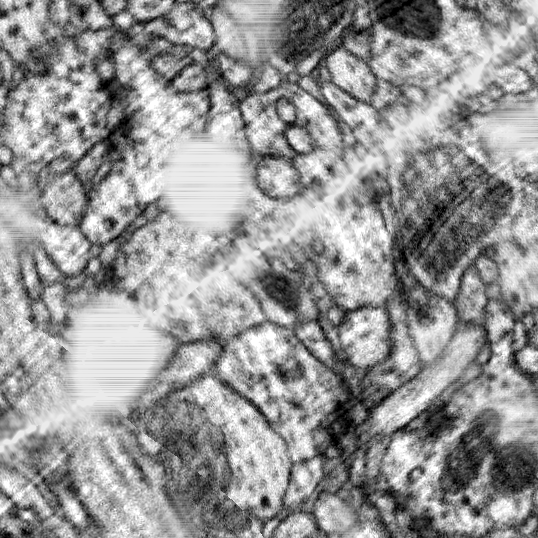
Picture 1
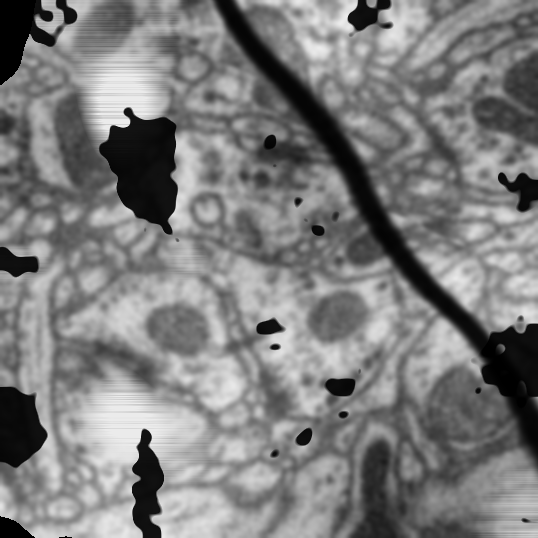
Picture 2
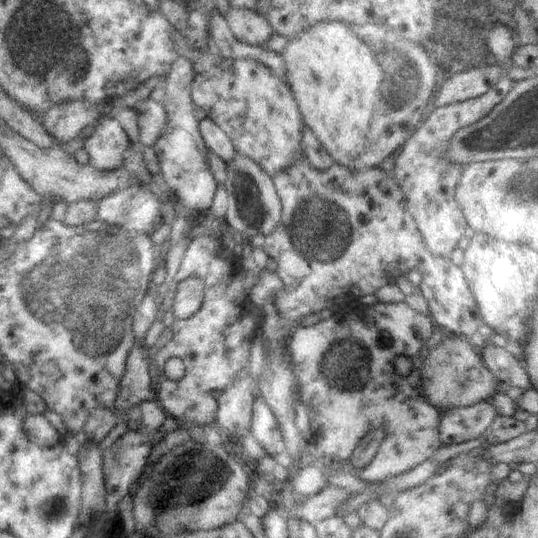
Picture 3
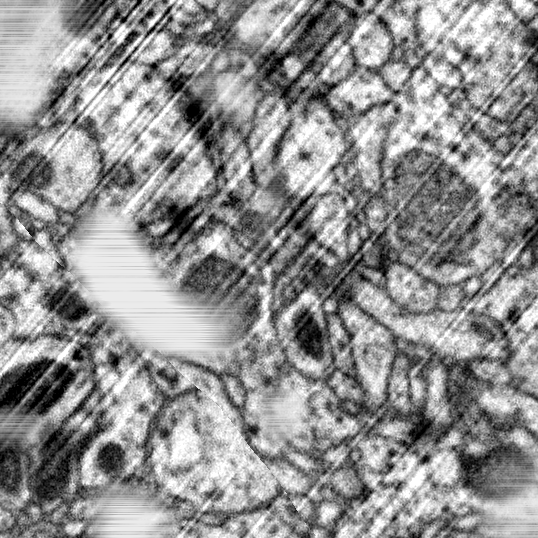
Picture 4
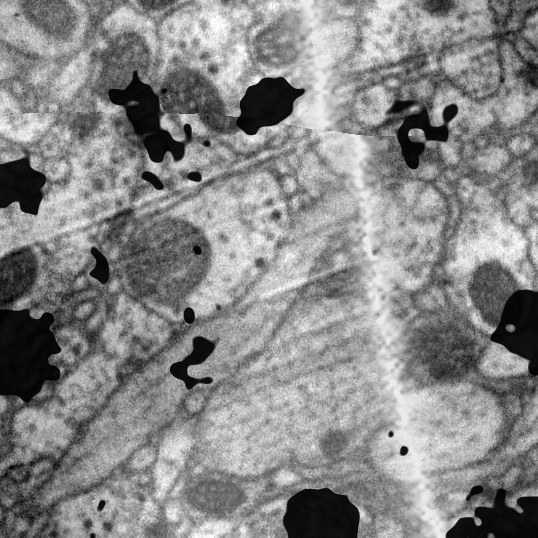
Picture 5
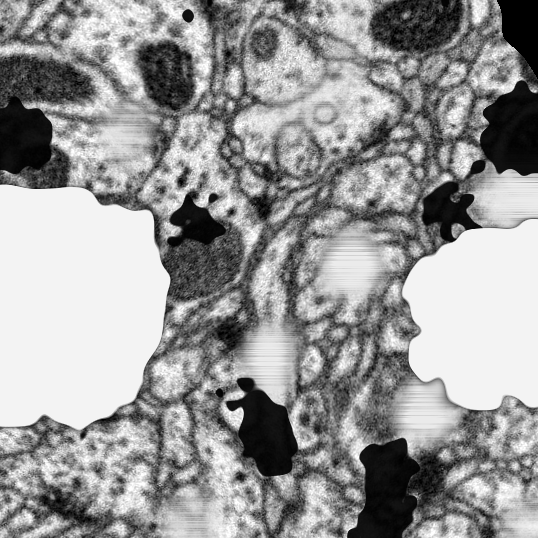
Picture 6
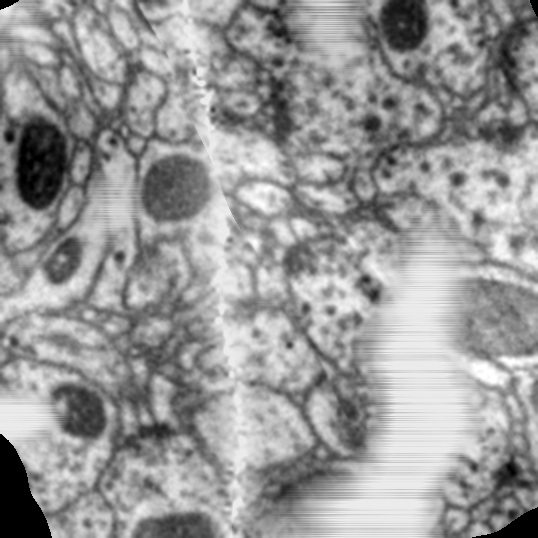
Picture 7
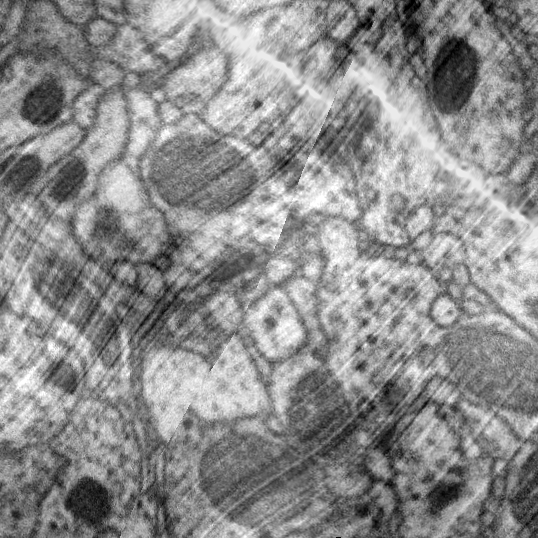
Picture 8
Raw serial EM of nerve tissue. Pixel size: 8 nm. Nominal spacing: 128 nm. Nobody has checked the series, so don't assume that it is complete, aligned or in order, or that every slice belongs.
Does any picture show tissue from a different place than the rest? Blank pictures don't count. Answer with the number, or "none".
5

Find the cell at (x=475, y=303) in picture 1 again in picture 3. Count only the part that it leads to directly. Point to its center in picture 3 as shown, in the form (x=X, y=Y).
(x=108, y=144)

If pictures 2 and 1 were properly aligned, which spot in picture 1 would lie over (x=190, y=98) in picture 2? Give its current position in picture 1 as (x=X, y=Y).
(x=361, y=109)

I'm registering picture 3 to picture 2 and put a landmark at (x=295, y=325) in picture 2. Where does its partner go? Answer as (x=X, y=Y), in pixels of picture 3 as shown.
(x=334, y=266)

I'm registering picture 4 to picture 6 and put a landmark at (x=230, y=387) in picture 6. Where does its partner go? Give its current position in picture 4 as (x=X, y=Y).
(x=353, y=335)

